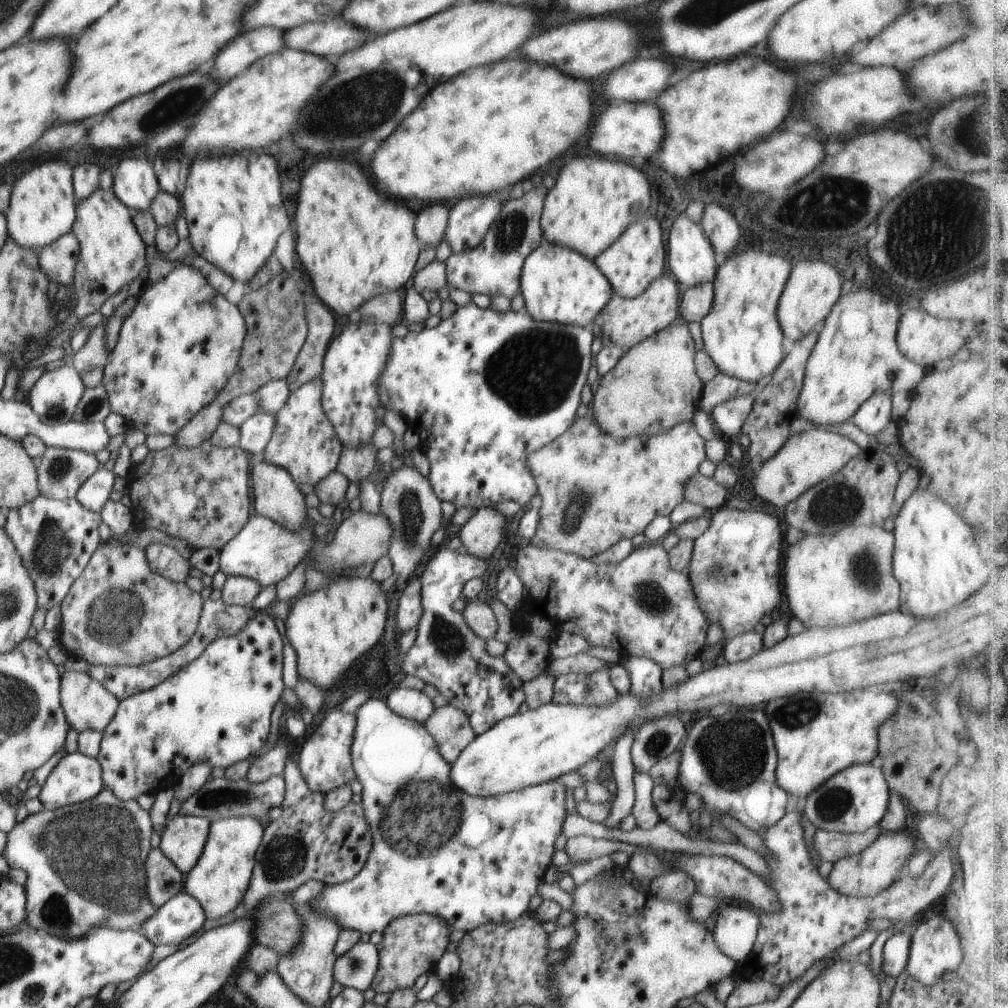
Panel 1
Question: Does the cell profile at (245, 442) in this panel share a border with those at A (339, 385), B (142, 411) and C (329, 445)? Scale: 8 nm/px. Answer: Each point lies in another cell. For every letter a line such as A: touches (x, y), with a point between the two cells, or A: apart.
A: apart
B: apart
C: touches (270, 436)

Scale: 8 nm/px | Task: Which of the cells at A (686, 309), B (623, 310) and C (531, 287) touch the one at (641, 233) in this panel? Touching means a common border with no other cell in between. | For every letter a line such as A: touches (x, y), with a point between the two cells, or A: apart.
A: apart
B: touches (640, 293)
C: touches (604, 276)

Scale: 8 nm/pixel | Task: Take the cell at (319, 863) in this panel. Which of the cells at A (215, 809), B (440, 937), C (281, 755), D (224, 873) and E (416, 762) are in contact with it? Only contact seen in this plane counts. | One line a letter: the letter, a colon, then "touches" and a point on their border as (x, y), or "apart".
A: touches (284, 790)
B: apart
C: touches (284, 764)
D: touches (254, 862)
E: touches (368, 852)

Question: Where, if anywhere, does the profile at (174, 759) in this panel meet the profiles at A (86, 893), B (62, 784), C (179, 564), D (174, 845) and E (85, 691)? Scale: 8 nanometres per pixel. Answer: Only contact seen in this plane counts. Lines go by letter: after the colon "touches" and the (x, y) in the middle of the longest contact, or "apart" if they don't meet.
A: touches (117, 796)
B: touches (101, 770)
C: apart
D: apart
E: touches (112, 717)

